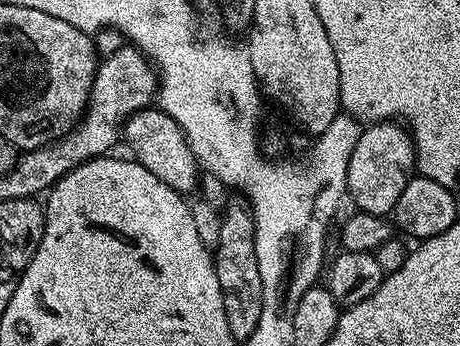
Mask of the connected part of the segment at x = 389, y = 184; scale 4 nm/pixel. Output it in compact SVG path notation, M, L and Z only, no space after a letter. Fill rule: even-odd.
M396 123L369 124L358 143L354 143L354 155L350 155L347 196L359 212L387 218L415 173L416 159L409 134Z

